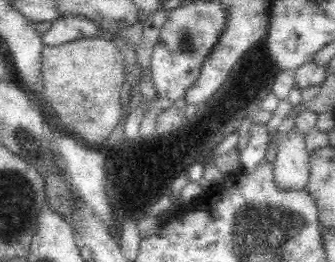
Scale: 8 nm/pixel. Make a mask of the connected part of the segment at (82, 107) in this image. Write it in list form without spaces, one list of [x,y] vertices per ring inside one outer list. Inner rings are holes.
[[[84,37],[57,45],[43,46],[40,78],[42,98],[52,107],[62,127],[90,143],[104,143],[120,120],[124,62],[129,54],[108,37]]]

